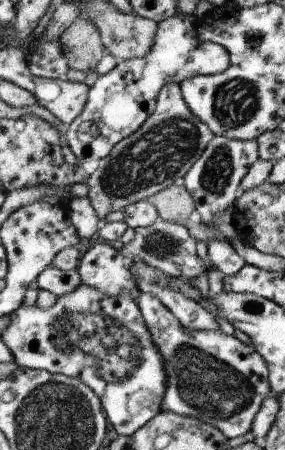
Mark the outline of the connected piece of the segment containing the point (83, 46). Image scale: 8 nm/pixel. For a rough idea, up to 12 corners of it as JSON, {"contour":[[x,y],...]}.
{"contour":[[86,16],[63,33],[68,63],[95,71],[107,51],[99,28]]}

